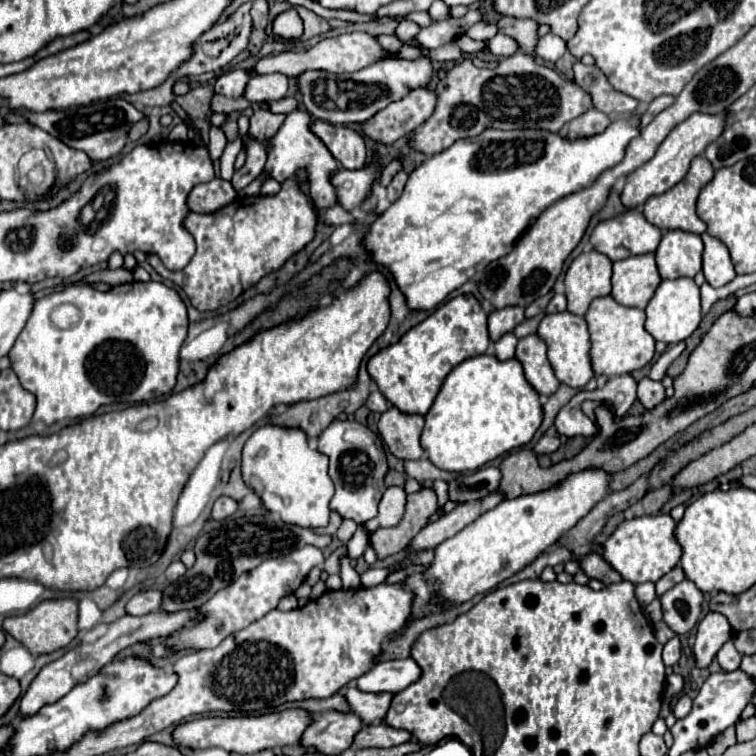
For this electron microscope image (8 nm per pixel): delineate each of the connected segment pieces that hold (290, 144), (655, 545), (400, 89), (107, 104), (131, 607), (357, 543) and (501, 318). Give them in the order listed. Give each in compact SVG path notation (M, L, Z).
M305 109L291 111L283 125L277 129L277 133L267 141L269 151L267 151L267 163L263 167L263 173L239 195L259 195L261 185L267 177L275 181L285 181L295 175L297 169L307 167L309 171L309 185L311 185L311 199L317 203L317 207L333 207L337 205L337 197L333 197L333 185L329 185L329 173L339 167L339 161L331 155L331 151L325 147L325 143L311 131L313 127L313 117Z
M667 513L643 515L619 523L619 527L601 543L601 557L625 579L631 583L659 581L667 575L681 559L681 547L675 539L675 521Z
M421 55L417 59L399 59L399 57L381 57L379 61L371 63L369 67L335 75L329 71L305 71L297 77L299 91L303 95L303 107L321 121L329 121L333 125L351 125L351 123L365 123L377 111L385 109L389 103L403 99L409 91L427 87L433 77L431 59Z
M119 97L97 101L97 103L91 103L91 105L85 105L85 107L69 107L69 109L61 109L61 111L51 109L51 111L35 113L35 111L29 111L29 109L15 109L11 113L25 117L29 123L33 123L33 125L41 127L43 131L51 133L53 137L63 141L67 147L85 151L91 161L103 161L103 159L109 159L113 155L117 155L127 143L129 129L139 119L143 119L141 111L137 111L131 103L127 103L125 99L119 99Z
M149 589L149 591L141 591L141 593L133 595L129 599L129 603L125 605L125 611L127 611L127 615L141 617L141 615L159 611L159 607L161 607L161 591Z
M359 527L359 529L357 529L357 533L351 537L351 541L347 543L349 557L351 557L351 559L361 557L361 555L363 555L363 551L367 549L367 545L369 545L369 535Z
M519 305L491 311L489 313L489 337L491 337L491 341L497 341L501 335L513 331L525 319L523 313L525 313L525 309Z

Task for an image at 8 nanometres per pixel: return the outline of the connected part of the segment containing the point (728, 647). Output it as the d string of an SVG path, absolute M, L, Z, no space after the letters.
M731 639L717 653L717 661L719 661L719 665L721 665L723 671L735 671L735 669L739 669L741 660L742 655L735 649Z

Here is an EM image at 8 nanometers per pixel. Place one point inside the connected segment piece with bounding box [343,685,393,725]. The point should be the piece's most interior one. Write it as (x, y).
(367, 706)

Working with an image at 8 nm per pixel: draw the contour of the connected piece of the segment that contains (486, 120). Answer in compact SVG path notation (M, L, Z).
M501 17L497 29L517 41L519 51L503 57L497 67L475 67L471 59L459 61L449 77L441 79L437 85L437 109L413 135L411 145L425 153L441 153L451 147L457 139L475 137L489 127L495 129L545 129L557 133L565 123L569 123L577 113L585 113L591 103L591 95L577 83L557 75L553 69L539 65L535 57L535 47L539 43L539 23L535 19Z

